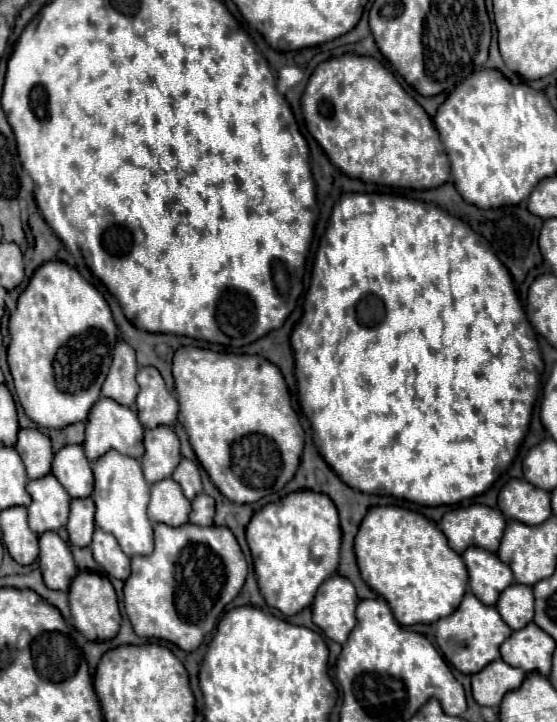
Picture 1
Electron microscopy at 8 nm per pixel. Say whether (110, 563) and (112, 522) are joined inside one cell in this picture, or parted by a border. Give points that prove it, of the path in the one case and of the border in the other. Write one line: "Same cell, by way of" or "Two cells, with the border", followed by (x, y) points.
Two cells, with the border (96, 527), (102, 528), (109, 534), (113, 534), (123, 552), (130, 557)

